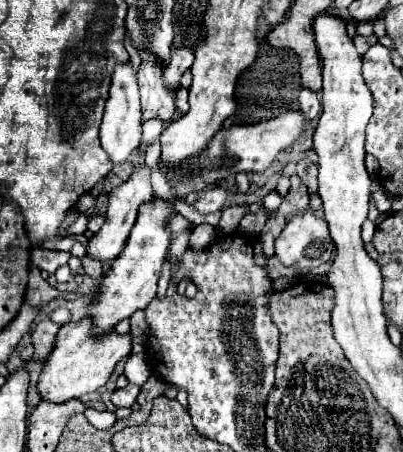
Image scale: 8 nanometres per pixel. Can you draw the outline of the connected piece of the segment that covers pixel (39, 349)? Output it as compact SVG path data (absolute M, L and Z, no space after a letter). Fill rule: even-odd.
M44 318L38 322L38 326L30 332L32 334L32 344L34 344L34 356L36 356L36 362L40 364L46 364L46 356L50 354L50 348L54 348L54 340L56 340L56 334L62 326L52 322L50 318Z

